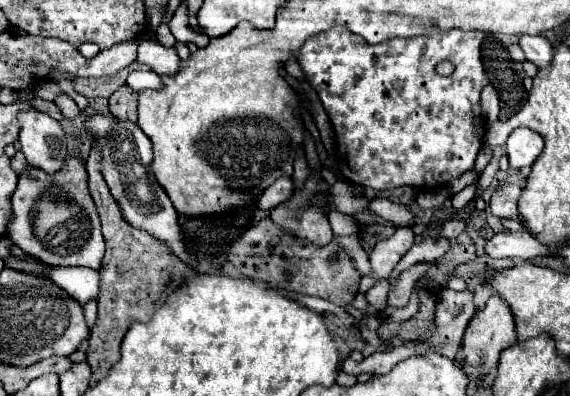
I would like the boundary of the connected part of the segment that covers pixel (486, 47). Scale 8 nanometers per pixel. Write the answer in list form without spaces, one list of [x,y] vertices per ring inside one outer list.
[[[485,37],[481,47],[481,57],[491,85],[499,91],[499,97],[501,97],[499,119],[507,121],[523,107],[527,93],[523,87],[523,79],[515,71],[515,63],[507,55],[507,51],[501,51],[501,49],[507,49],[507,47],[493,37]]]

